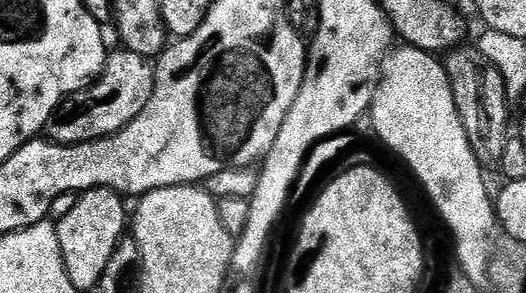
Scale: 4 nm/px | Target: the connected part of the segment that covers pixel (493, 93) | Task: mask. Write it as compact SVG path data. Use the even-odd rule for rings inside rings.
M472 45L455 46L450 49L445 54L444 64L452 87L453 99L456 100L457 111L460 112L460 119L464 123L473 153L483 166L497 166L510 138L507 127L510 99L506 95L503 76Z

